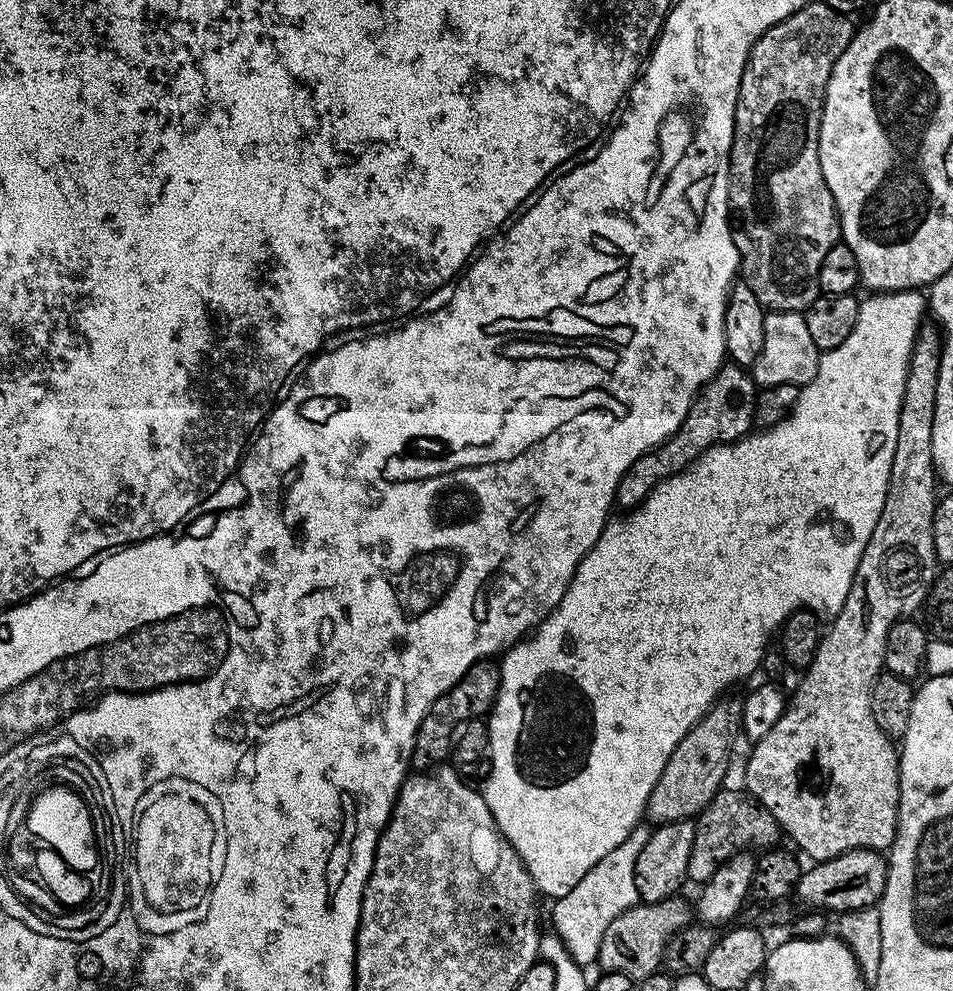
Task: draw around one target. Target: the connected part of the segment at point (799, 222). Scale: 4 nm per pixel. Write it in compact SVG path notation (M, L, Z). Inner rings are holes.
M810 2L802 6L794 14L787 16L782 22L770 26L756 40L748 55L748 61L742 72L742 82L738 90L738 102L736 103L736 121L734 122L734 138L732 149L728 159L728 203L730 205L732 225L732 237L736 243L736 249L740 255L739 275L747 281L754 290L758 302L768 312L801 312L822 295L819 286L819 272L823 268L824 260L835 244L841 243L840 215L834 202L834 194L830 194L830 186L826 186L826 178L822 178L822 162L818 158L818 138L820 137L820 123L822 122L822 110L824 109L824 95L826 94L826 82L830 82L830 70L834 70L834 62L850 46L854 35L854 23L851 15L839 12L831 8L827 2Z

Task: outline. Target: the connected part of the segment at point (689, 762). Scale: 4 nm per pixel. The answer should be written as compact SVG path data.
M728 699L713 704L703 718L685 734L682 742L678 742L678 746L672 749L654 790L650 790L646 816L653 820L653 825L692 820L721 791L723 784L720 783L728 772L728 755L732 752L732 728L741 727L741 701Z

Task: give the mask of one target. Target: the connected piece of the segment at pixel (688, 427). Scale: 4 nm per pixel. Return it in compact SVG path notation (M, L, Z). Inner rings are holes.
M731 362L721 364L712 379L696 395L696 401L674 435L651 452L642 454L642 458L638 458L638 462L634 462L630 470L622 474L616 487L615 503L619 507L621 504L624 510L637 508L660 483L689 468L707 448L716 444L732 444L747 436L754 428L757 393L757 384L747 367Z

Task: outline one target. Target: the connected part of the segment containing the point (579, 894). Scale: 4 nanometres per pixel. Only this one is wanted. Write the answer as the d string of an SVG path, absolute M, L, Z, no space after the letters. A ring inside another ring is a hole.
M644 824L632 828L631 834L624 839L621 846L610 850L601 862L583 873L573 883L575 885L555 904L552 912L554 930L580 967L586 968L588 964L593 965L597 961L599 946L610 922L639 903L634 883L634 864L642 846L649 840L650 832L651 829Z

